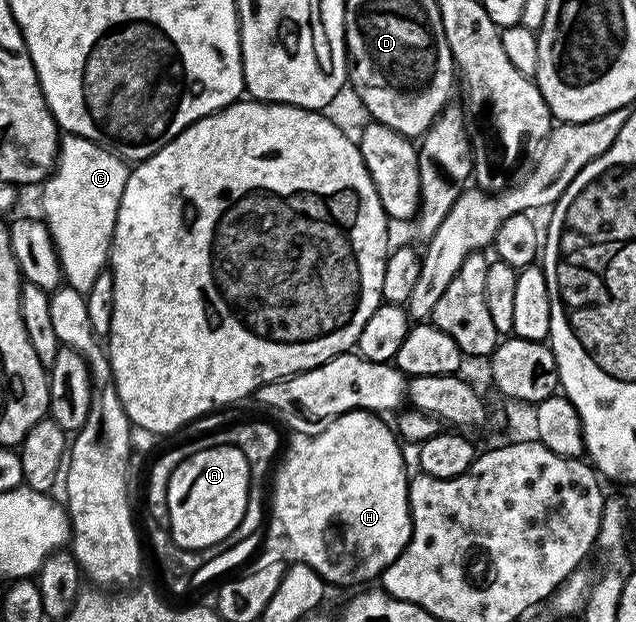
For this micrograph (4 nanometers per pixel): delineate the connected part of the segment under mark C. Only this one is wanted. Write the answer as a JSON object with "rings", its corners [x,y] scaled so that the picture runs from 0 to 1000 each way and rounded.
{"rings":[[[101,215],[97,219],[86,267],[64,301],[68,305],[64,352],[72,359],[86,389],[104,460],[134,471],[170,428],[178,368],[184,362],[184,336],[190,330],[190,310],[197,310],[201,273],[201,264],[189,251],[160,236],[157,230],[148,230],[126,217]]]}

